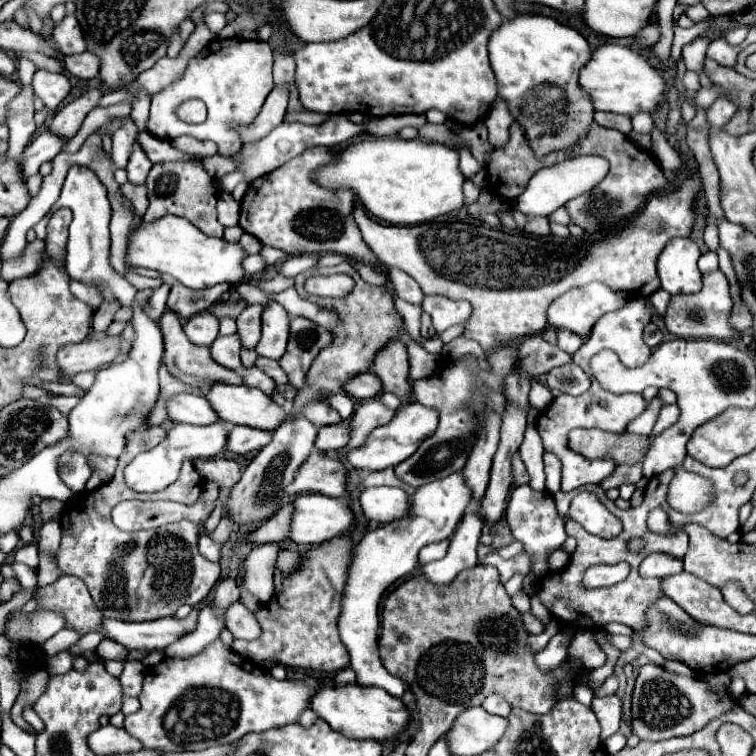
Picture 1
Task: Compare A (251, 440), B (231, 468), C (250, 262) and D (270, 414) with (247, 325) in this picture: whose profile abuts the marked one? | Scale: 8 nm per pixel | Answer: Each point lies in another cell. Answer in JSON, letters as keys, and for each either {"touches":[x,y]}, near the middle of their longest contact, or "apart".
{"A":"apart","B":"apart","C":"apart","D":"apart"}

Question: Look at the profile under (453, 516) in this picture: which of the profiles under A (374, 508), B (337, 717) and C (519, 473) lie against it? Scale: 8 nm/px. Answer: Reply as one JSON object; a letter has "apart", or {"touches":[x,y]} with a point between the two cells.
{"A":{"touches":[404,516]},"B":{"touches":[379,687]},"C":"apart"}

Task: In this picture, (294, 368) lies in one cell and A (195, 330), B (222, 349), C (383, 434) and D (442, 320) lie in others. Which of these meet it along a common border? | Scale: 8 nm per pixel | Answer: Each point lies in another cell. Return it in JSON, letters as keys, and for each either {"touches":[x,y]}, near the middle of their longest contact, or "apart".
{"A":"apart","B":"apart","C":"apart","D":"apart"}

